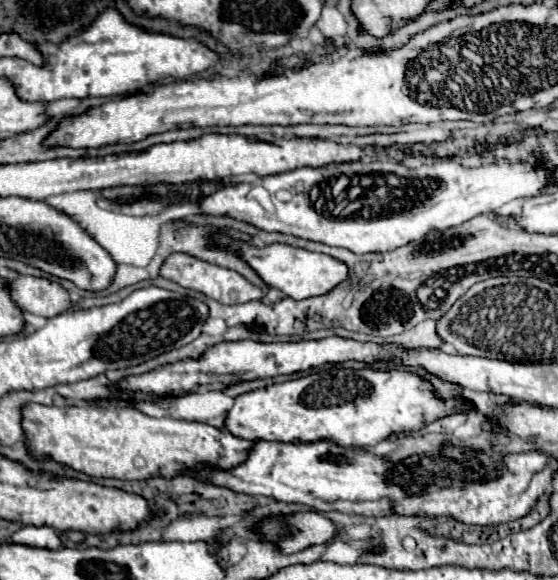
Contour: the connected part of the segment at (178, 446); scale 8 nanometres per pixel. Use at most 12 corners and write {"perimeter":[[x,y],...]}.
{"perimeter":[[26,403],[36,459],[90,477],[230,469],[252,447],[132,407]]}

